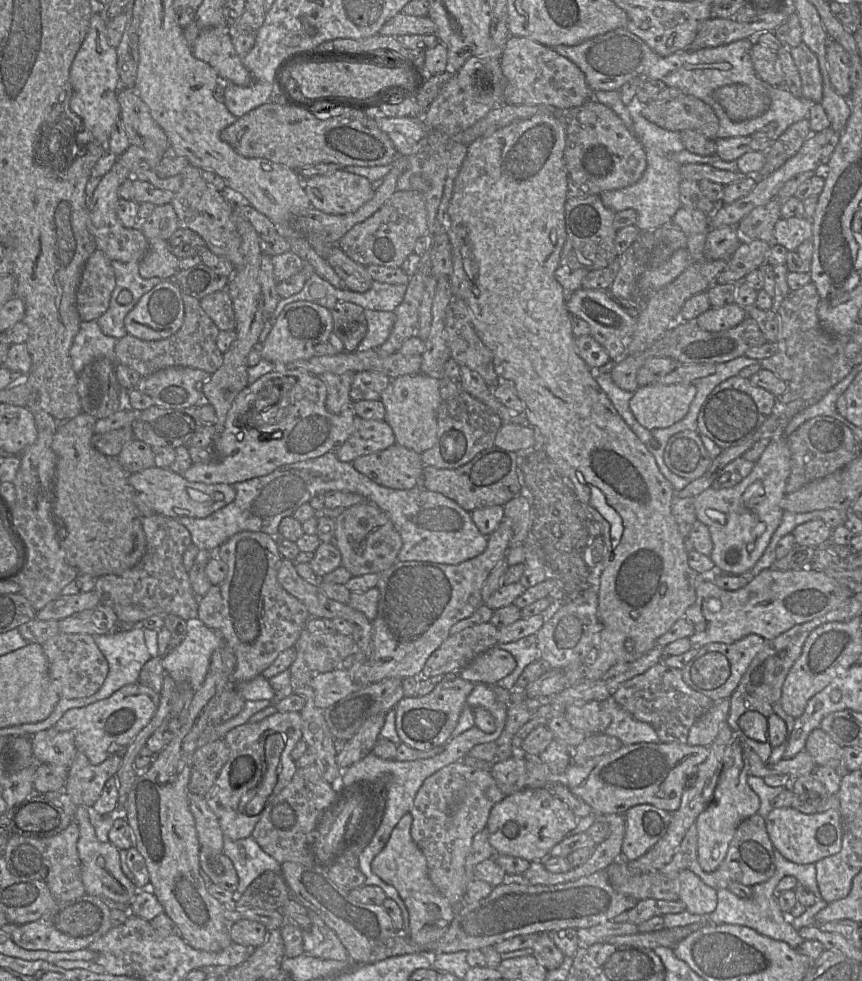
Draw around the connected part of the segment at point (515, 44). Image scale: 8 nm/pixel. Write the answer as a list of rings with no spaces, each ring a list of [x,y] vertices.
[[[511,36],[505,43],[500,60],[507,86],[504,104],[539,105],[556,110],[569,110],[594,98],[584,73],[568,58],[527,37]]]

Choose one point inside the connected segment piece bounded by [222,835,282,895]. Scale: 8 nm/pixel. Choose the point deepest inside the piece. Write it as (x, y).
(249, 859)

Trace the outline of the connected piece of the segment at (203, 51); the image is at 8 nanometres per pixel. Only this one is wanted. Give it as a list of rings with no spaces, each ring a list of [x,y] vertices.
[[[211,28],[201,31],[191,50],[197,59],[212,66],[223,82],[238,86],[249,86],[253,82],[253,76],[237,54],[228,30]]]

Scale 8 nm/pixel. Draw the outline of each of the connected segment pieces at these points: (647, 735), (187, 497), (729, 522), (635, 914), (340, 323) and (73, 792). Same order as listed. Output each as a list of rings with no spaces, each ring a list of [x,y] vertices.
[[[629,712],[625,720],[613,715],[612,722],[605,734],[618,738],[623,746],[638,743],[658,743],[659,737],[654,728],[648,723],[636,720]]]
[[[156,466],[140,472],[129,474],[128,482],[144,502],[155,514],[170,518],[191,517],[205,518],[215,511],[231,503],[236,496],[236,491],[230,484],[204,484],[189,482],[169,468]]]
[[[800,399],[778,403],[777,428],[750,474],[731,488],[710,487],[693,499],[696,519],[710,531],[713,549],[709,557],[717,570],[731,576],[748,575],[769,546],[784,513],[783,499],[791,469],[791,455],[784,430],[797,413],[809,406],[808,402]]]
[[[645,899],[639,900],[632,909],[614,917],[613,921],[640,925],[655,916],[678,914],[684,911],[686,911],[686,906],[680,899],[677,901]]]
[[[337,302],[329,311],[333,318],[332,333],[342,341],[345,351],[356,351],[367,332],[364,309],[353,303]]]
[[[77,752],[64,787],[76,806],[92,807],[99,799],[107,780],[116,775],[121,756],[114,754],[99,765],[93,765],[82,752]]]

